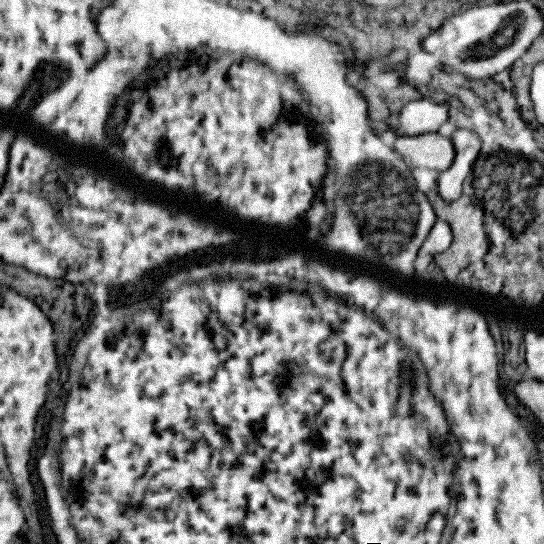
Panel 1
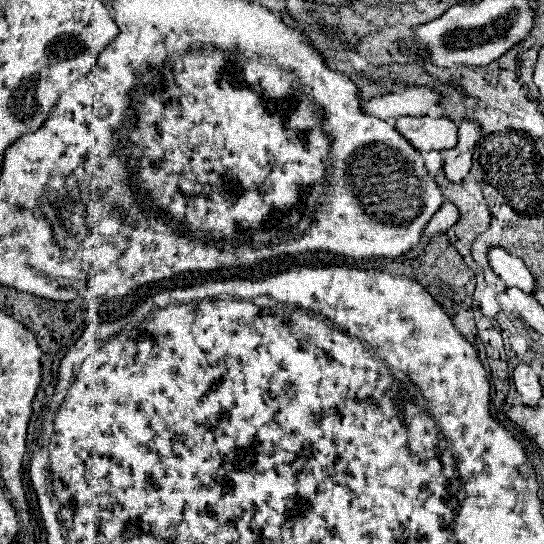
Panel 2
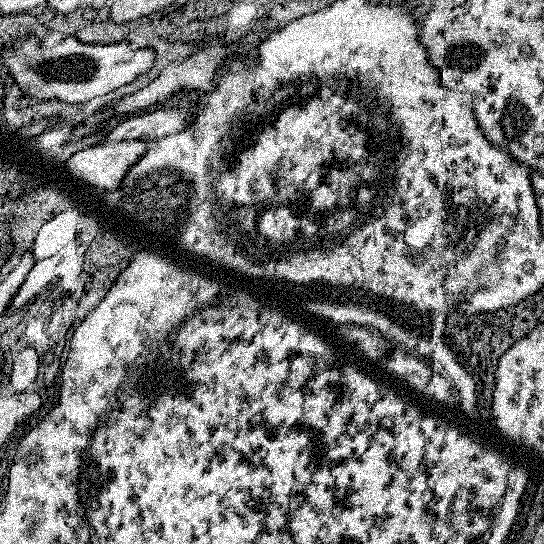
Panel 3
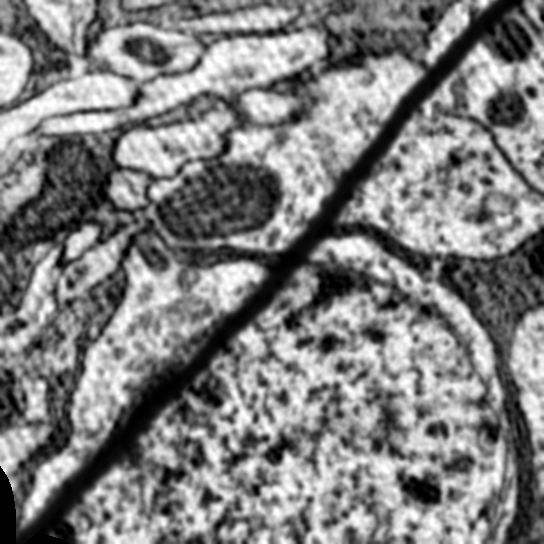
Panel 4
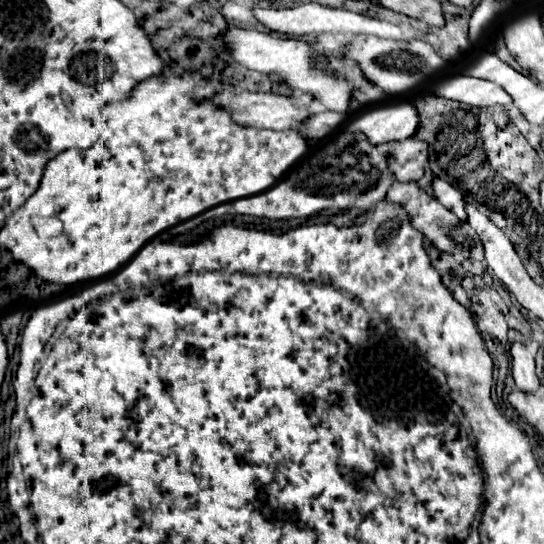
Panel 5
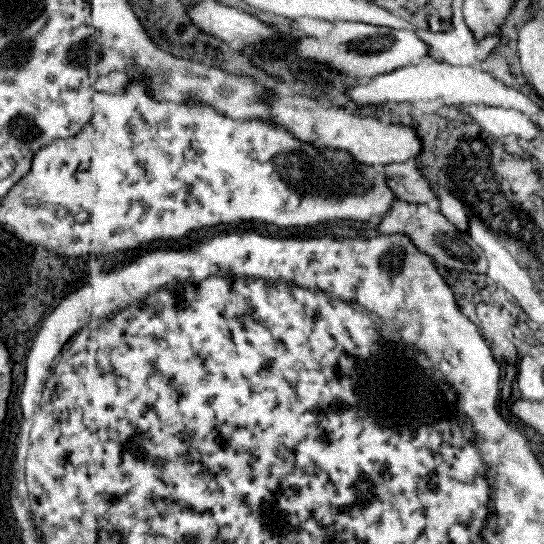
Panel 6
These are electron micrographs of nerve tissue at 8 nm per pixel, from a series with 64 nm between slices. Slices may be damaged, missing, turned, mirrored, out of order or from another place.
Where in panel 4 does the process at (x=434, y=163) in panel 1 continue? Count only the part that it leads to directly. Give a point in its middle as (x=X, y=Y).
(x=158, y=152)

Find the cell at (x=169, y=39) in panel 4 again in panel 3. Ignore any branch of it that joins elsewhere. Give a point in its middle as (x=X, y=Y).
(x=78, y=74)

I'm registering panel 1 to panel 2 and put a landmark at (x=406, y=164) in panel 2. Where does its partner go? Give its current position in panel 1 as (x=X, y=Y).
(x=398, y=186)

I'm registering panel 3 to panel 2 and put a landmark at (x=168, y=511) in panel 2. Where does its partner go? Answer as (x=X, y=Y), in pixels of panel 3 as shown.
(x=387, y=492)

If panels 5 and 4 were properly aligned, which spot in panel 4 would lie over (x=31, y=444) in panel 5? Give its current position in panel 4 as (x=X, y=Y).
(x=496, y=451)

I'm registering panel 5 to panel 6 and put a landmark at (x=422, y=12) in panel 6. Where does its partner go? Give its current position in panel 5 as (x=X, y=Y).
(x=435, y=35)

